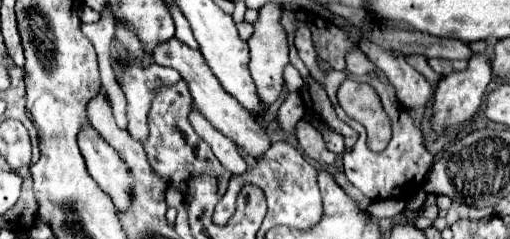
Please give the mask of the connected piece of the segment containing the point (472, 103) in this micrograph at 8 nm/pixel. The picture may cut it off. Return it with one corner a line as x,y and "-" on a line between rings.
475,53
465,71
449,73
447,77
443,77
439,81
437,91
435,91
435,105
433,105
433,121
435,123
433,123
433,129
437,133
441,133
447,125
471,119
479,111
489,83
491,83
491,59
485,53

